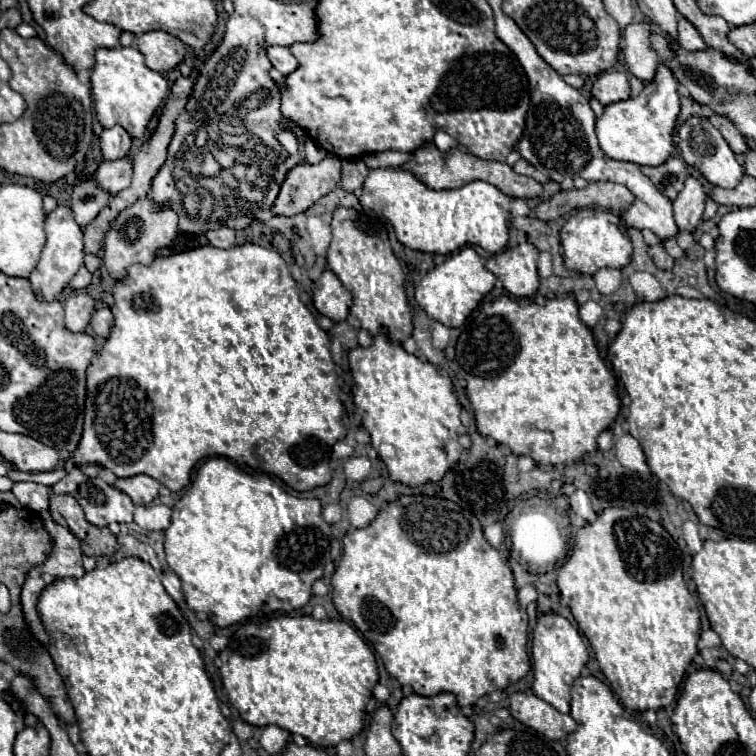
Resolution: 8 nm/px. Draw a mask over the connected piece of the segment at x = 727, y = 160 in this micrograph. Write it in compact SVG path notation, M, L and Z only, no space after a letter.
M699 116L687 118L677 130L677 146L681 150L683 160L695 170L699 170L711 184L721 188L735 188L739 184L743 176L743 168L737 164L735 154L731 152L729 144L723 140L721 132L717 132L717 128L713 128L713 124L707 118L699 118Z

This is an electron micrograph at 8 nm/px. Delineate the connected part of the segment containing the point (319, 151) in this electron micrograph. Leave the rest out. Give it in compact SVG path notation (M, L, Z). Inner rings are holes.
M309 140L309 142L307 142L307 146L305 146L305 158L307 158L311 164L321 162L325 156L329 156L329 152L325 152L323 148L319 148L313 140Z

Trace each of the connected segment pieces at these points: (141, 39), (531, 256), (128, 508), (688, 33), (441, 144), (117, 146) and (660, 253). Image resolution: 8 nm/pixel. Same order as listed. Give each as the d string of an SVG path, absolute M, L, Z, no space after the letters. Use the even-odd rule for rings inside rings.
M153 30L137 36L137 48L145 56L145 62L155 72L169 72L183 62L185 44L163 30Z
M517 244L493 254L485 268L491 270L505 286L505 290L517 298L529 298L539 288L537 276L539 250L533 244Z
M91 478L91 480L87 480L85 484L79 486L79 504L81 504L83 512L85 512L87 522L91 522L95 526L109 526L113 522L117 522L117 524L133 522L135 506L133 506L131 498L127 494L123 494L121 490L105 484L101 478Z
M683 16L679 18L679 46L685 48L687 52L697 52L697 50L705 50L705 42L699 36L699 32L695 30L695 26L685 20Z
M439 130L433 140L435 140L435 146L437 146L441 152L447 152L453 146L457 146L457 142L455 142L447 132L443 132L443 130Z
M113 126L113 128L101 132L99 144L101 144L101 152L103 152L105 160L119 160L119 158L127 156L131 138L121 126Z
M661 244L651 246L651 248L649 248L649 256L651 256L651 260L655 262L657 268L663 268L663 270L673 268L673 262L675 262L675 260L665 252L665 248L663 248Z

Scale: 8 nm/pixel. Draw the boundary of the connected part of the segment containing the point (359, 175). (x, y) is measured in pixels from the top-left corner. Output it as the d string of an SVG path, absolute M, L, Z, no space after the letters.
M353 158L353 160L343 160L343 170L341 170L341 188L345 188L347 192L357 194L363 186L363 180L367 176L369 168L365 166L365 162L361 158Z

